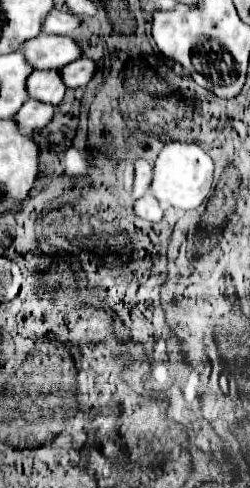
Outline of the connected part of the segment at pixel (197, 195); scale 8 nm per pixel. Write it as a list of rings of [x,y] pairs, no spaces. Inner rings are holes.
[[[168,141],[160,151],[154,163],[152,175],[152,195],[164,207],[180,207],[180,209],[196,209],[200,207],[212,193],[212,175],[214,163],[208,153],[198,147],[196,143],[182,143],[182,141]]]

